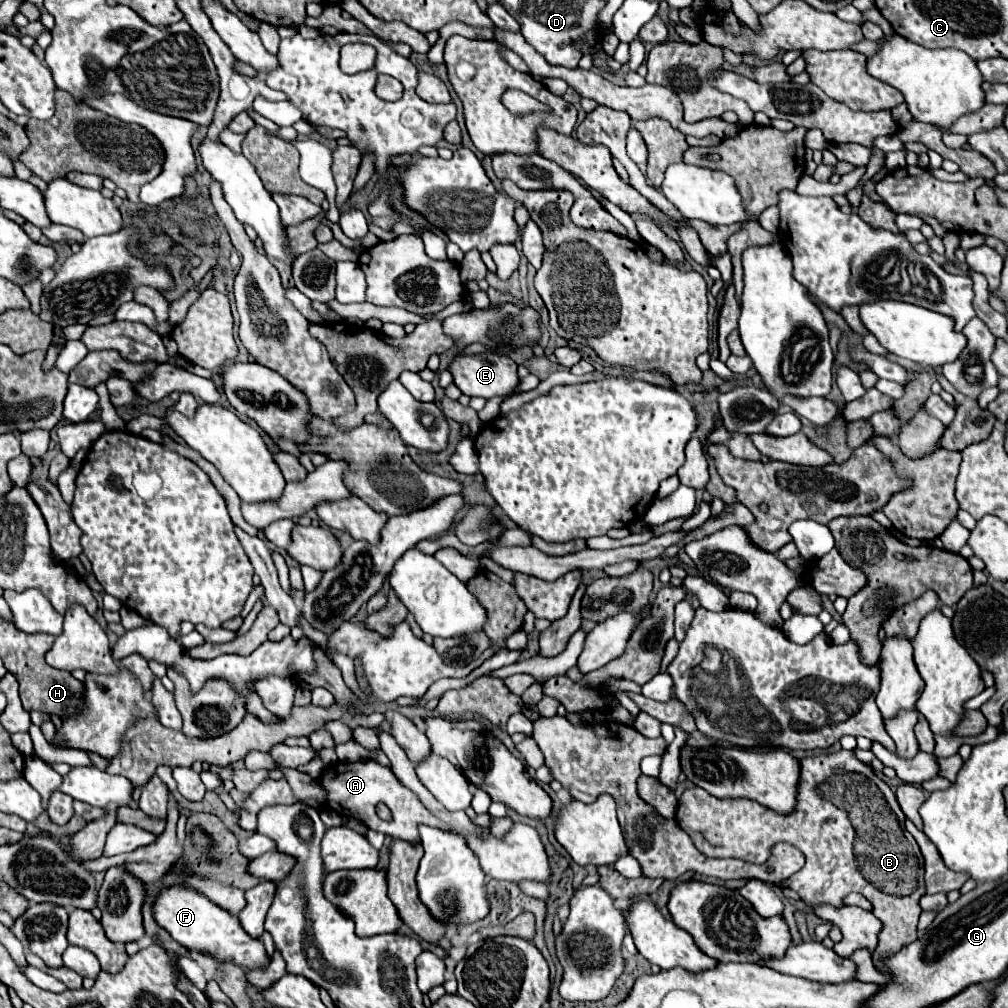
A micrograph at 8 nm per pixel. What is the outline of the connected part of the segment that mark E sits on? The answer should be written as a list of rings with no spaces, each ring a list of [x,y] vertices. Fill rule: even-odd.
[[[493,352],[461,356],[457,354],[449,364],[459,390],[467,396],[495,398],[509,396],[519,386],[517,364],[507,356],[497,356]]]

